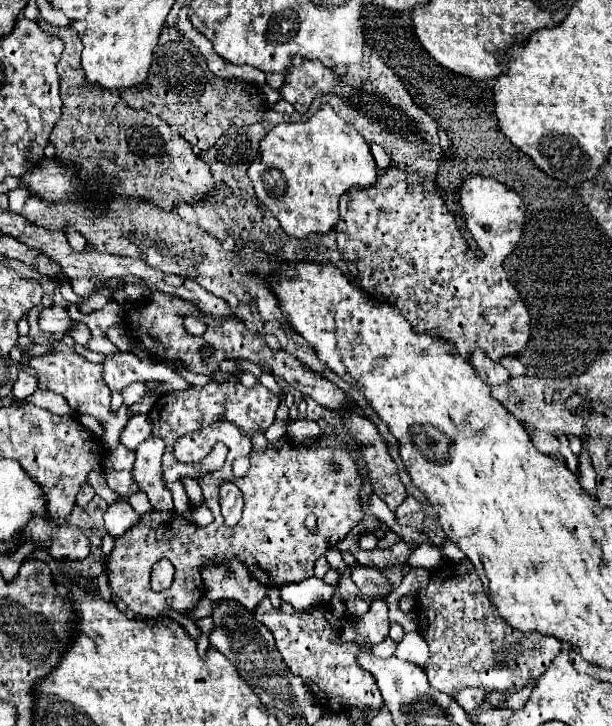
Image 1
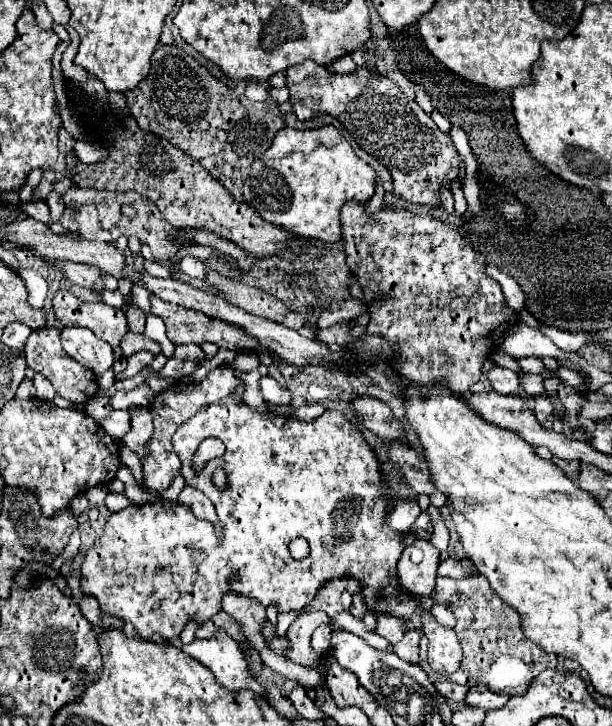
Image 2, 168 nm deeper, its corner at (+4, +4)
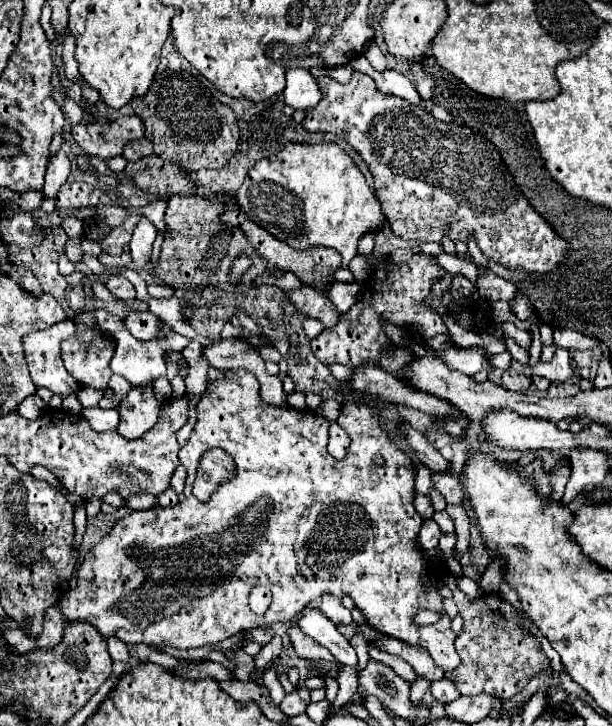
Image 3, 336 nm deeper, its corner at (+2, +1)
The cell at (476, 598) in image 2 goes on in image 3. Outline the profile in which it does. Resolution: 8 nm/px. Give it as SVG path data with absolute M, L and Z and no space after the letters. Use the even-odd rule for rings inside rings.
M448 579L446 585L452 587L454 603L458 605L458 611L464 619L464 629L456 637L456 651L460 655L460 665L454 671L442 671L434 664L433 659L424 647L410 647L404 641L398 641L394 637L380 637L380 639L372 639L368 643L378 647L384 653L398 655L400 659L408 661L414 667L414 671L420 677L426 677L430 683L440 679L448 679L458 687L460 695L490 693L492 697L502 697L502 701L510 701L514 695L518 695L524 689L524 685L538 671L548 667L548 657L544 655L538 639L522 631L520 615L498 593L496 593L496 597L484 595L482 599L472 603L454 585L452 579Z

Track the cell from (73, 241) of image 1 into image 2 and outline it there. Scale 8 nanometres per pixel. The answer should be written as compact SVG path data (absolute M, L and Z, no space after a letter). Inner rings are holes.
M50 192L50 196L46 198L46 204L48 204L48 210L50 210L50 222L52 222L52 224L60 222L60 218L62 218L64 212L66 212L66 204L64 204L62 196L56 194L56 192Z

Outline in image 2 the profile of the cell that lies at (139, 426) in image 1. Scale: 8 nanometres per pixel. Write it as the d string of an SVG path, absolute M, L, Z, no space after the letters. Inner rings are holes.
M114 410L104 422L102 422L102 428L114 436L118 442L122 442L124 434L128 432L128 422L130 422L130 414L126 410Z

